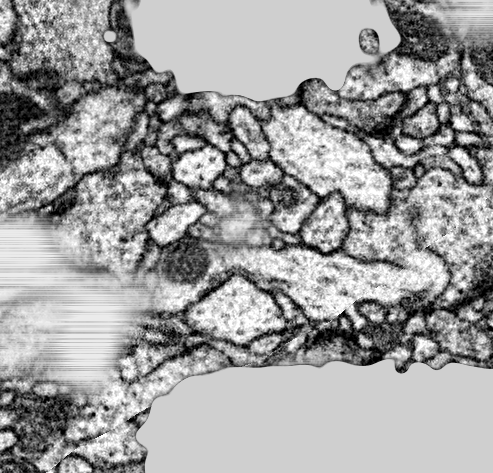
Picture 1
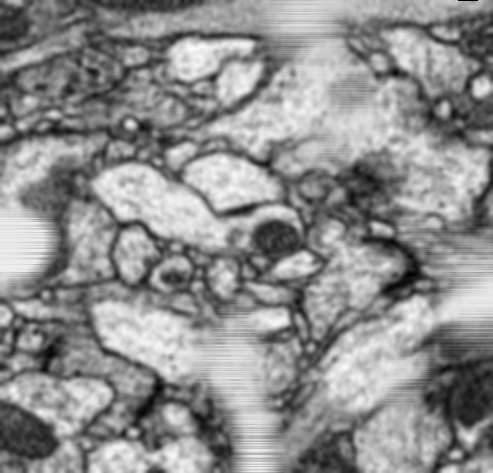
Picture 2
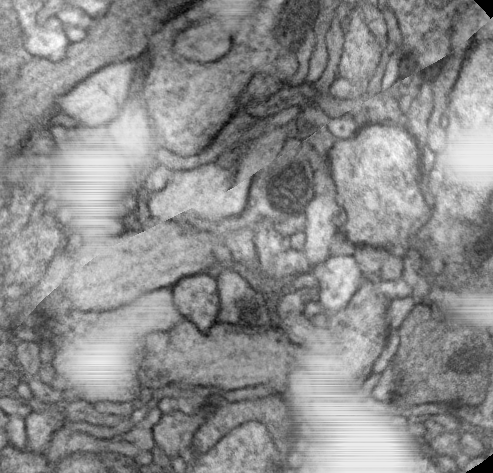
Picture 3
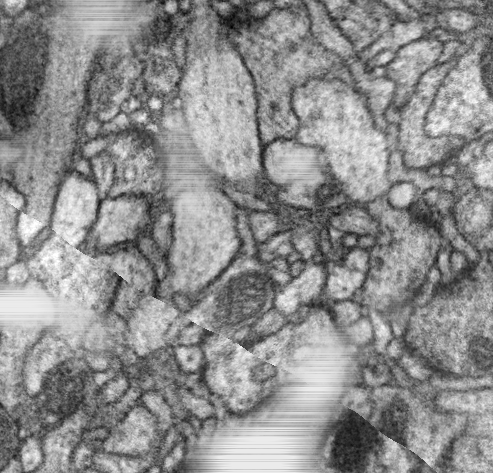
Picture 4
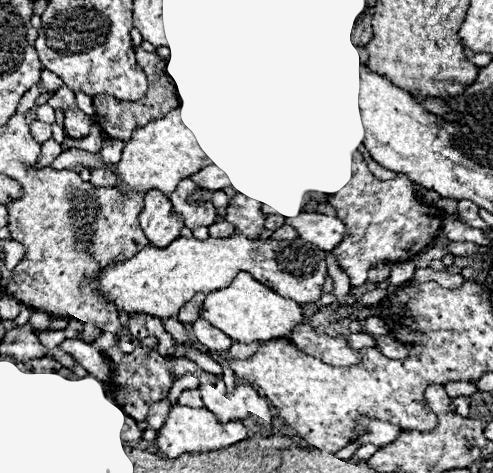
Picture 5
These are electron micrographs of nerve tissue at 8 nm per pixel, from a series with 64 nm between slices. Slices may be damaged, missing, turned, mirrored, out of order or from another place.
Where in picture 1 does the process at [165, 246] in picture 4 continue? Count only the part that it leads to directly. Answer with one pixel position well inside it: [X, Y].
[264, 345]

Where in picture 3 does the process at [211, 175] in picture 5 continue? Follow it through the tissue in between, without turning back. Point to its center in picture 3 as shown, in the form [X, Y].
[295, 300]

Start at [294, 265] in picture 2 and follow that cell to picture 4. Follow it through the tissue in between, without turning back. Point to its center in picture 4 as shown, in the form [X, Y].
[306, 288]

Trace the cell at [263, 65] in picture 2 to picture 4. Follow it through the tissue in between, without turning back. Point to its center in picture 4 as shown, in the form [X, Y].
[120, 218]

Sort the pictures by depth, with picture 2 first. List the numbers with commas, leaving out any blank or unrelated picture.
2, 5, 1, 3, 4

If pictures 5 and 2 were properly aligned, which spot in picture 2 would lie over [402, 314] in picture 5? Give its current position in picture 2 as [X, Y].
[383, 195]

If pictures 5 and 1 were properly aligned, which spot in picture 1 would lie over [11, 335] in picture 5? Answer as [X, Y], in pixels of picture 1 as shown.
[483, 331]

